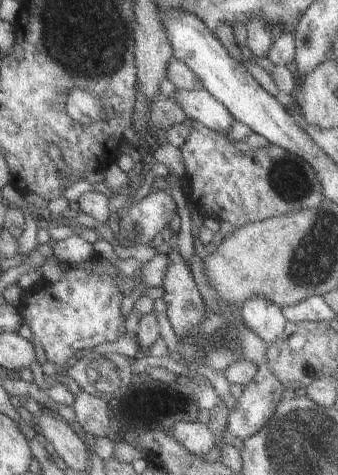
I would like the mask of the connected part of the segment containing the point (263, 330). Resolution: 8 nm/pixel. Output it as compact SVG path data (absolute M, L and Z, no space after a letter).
M260 296L244 300L238 308L238 312L244 326L248 330L252 330L266 345L280 336L287 323L282 316L281 307Z

